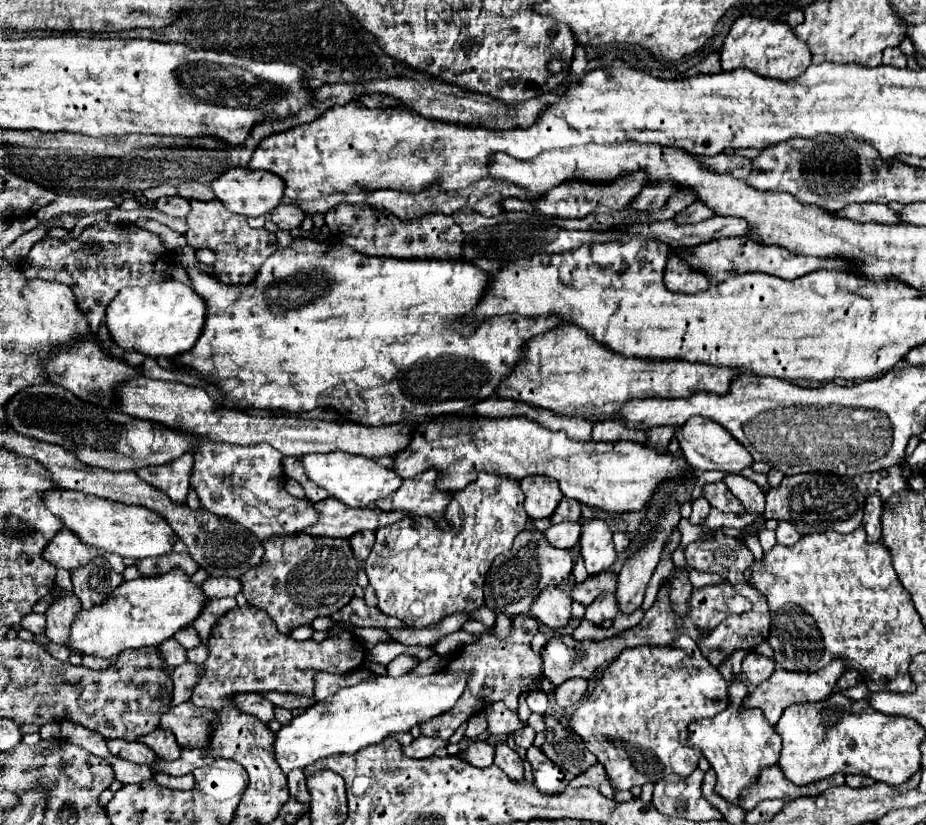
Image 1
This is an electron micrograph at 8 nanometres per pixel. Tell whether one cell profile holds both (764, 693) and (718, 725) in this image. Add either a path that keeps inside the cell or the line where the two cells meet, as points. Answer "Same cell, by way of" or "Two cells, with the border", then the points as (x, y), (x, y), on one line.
Two cells, with the border (750, 690), (748, 696), (743, 700), (741, 708), (746, 711), (758, 710), (759, 714), (762, 715), (762, 719), (765, 719), (766, 723), (774, 727)

